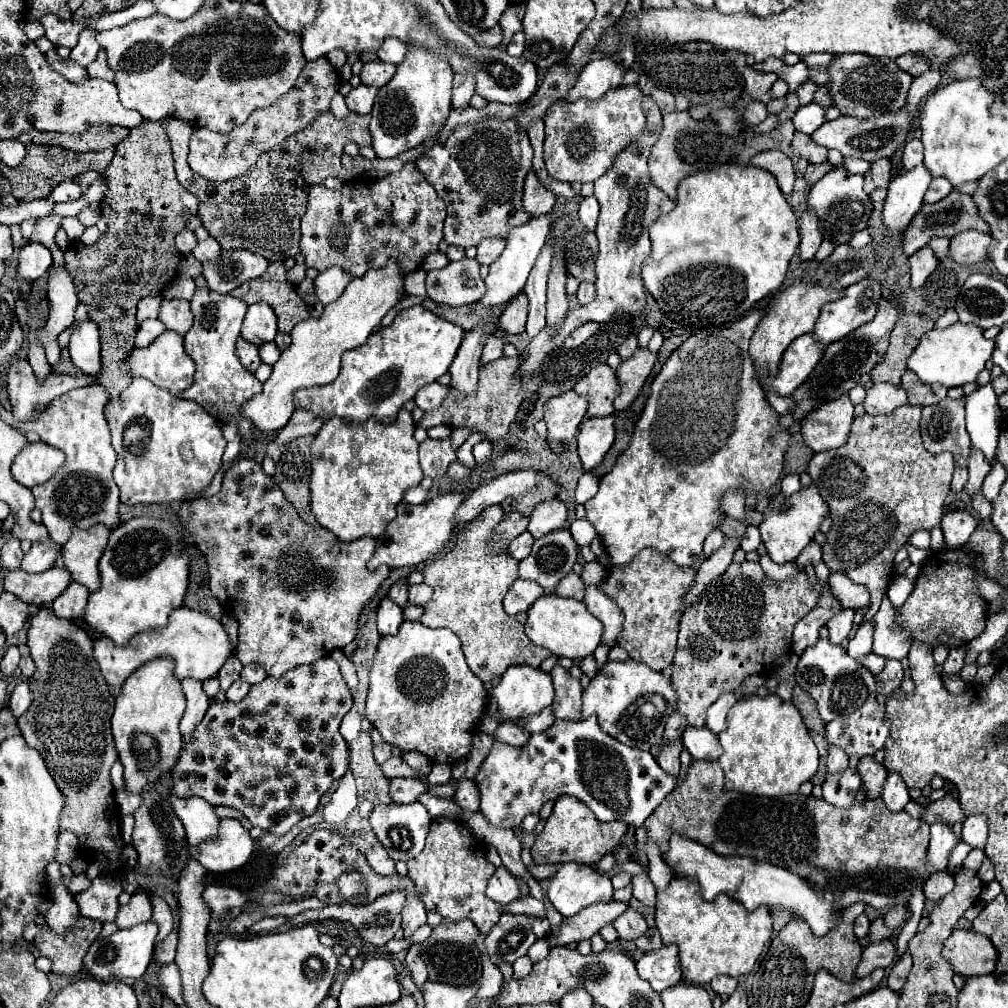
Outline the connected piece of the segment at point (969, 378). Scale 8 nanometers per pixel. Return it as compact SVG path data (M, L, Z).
M954 323L948 329L932 329L928 331L918 347L912 351L908 359L908 369L912 369L922 383L940 383L944 387L956 387L976 381L978 373L986 367L986 361L992 357L994 341L984 337L984 331L976 325Z

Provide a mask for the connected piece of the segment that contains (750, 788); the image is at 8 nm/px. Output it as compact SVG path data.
M770 693L766 697L742 697L728 713L728 725L718 735L724 747L718 759L724 769L724 789L746 795L784 797L798 793L798 787L818 769L818 749L800 717L800 711Z

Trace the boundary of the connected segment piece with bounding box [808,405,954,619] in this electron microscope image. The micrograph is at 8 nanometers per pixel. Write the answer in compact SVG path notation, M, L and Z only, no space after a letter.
M902 405L888 415L862 415L856 417L850 429L850 437L842 447L814 453L808 473L818 487L824 501L830 505L832 529L822 545L824 563L830 571L844 571L854 583L862 583L870 591L870 605L866 617L870 619L888 587L892 561L900 547L904 547L914 531L934 529L940 525L944 515L944 499L950 491L954 461L952 453L932 455L924 449L920 437L920 413L922 407Z

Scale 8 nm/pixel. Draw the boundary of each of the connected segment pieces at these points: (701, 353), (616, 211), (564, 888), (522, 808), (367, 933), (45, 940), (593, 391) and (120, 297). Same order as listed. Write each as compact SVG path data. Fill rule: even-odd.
M752 309L744 319L740 321L734 321L730 323L728 327L718 327L718 329L712 329L712 331L700 331L696 335L690 335L672 355L670 359L662 365L662 371L656 375L656 379L652 381L652 393L644 405L644 411L642 411L642 417L638 419L636 423L636 429L634 429L634 435L630 439L630 445L628 449L618 457L614 469L610 473L606 473L602 479L600 479L600 489L598 493L586 501L586 519L596 527L600 539L602 539L602 545L612 561L612 565L628 565L632 561L634 555L638 555L644 547L652 547L652 549L658 549L666 555L672 557L674 563L678 565L696 565L696 561L702 557L702 543L704 539L720 527L720 521L724 519L724 511L720 509L722 505L722 495L726 491L740 491L744 495L752 493L752 495L760 495L760 493L766 493L774 483L776 479L780 477L782 473L782 465L784 465L784 451L786 451L786 445L788 445L788 439L790 439L790 433L786 429L780 429L780 415L776 415L776 411L772 411L772 407L766 403L766 395L764 395L764 389L762 385L758 383L756 379L756 371L754 371L754 363L748 355L748 343L750 343L750 337L756 329L756 325L760 323L760 319L766 315L766 309Z
M650 97L644 99L644 109L648 115L648 125L646 125L644 135L636 139L634 143L630 143L616 157L612 171L606 171L600 179L594 181L594 195L600 203L600 217L596 225L596 235L600 243L600 253L596 257L596 299L576 311L570 311L564 323L560 323L560 331L554 333L554 331L548 331L548 327L544 327L534 339L530 339L530 343L526 345L522 353L520 369L516 371L516 377L522 381L526 381L530 373L534 373L542 365L544 357L552 349L560 347L564 339L568 337L568 333L572 333L572 329L576 329L580 323L588 323L588 321L606 323L618 313L632 313L632 315L640 313L646 305L646 287L642 283L640 269L648 261L648 255L650 255L648 227L662 213L672 211L676 207L676 201L664 195L650 179L648 155L662 131L662 113Z
M622 844L619 845L615 851L616 856L616 867L608 873L604 871L598 871L590 865L578 865L578 863L564 863L560 867L560 871L552 877L552 885L548 889L548 899L550 903L556 907L556 911L560 911L564 917L570 917L574 913L578 913L580 909L592 905L592 903L598 903L598 901L610 901L612 899L612 883L610 883L610 873L618 873L621 871L623 863L630 859L630 854L627 848Z
M588 717L582 721L554 721L554 725L544 731L530 737L530 741L524 747L512 747L502 741L494 741L488 757L480 765L474 783L478 785L480 793L480 813L486 817L490 825L514 829L520 827L522 819L526 815L536 815L542 805L550 799L556 799L558 795L574 795L580 801L584 801L600 821L626 821L638 828L643 826L646 817L662 803L662 799L676 787L678 775L666 773L658 761L650 755L650 751L642 751L636 747L628 747L610 735L606 735L596 717ZM620 789L626 791L626 801L620 801Z
M396 889L396 891L390 891L386 895L380 895L376 901L366 903L366 905L344 903L344 905L330 905L330 907L324 907L319 910L306 910L296 916L287 918L285 923L289 926L301 926L311 922L322 922L322 919L336 919L341 922L350 921L368 943L380 947L386 941L390 941L396 935L396 931L400 929L400 923L402 923L402 915L400 913L402 913L404 903L406 903L406 891Z
M80 917L76 921L76 927L64 935L56 935L50 927L42 927L42 931L36 935L36 943L52 961L52 973L56 975L76 975L82 969L82 957L86 955L92 941L100 935L102 923Z
M606 363L596 365L586 377L582 377L576 383L574 389L576 389L576 393L590 395L586 419L614 413L612 401L620 393L620 385L616 379L616 369L612 369L610 365L606 365Z
M150 121L130 129L128 139L122 139L116 145L116 153L108 169L104 171L106 179L106 197L100 205L102 217L106 219L106 233L100 239L86 247L78 241L70 243L66 249L66 267L74 279L78 299L88 305L88 315L98 323L100 343L102 343L102 369L96 375L98 383L110 391L110 399L116 399L118 393L130 383L128 373L122 371L124 355L134 347L136 337L136 303L146 295L160 295L176 275L180 263L178 251L174 247L174 237L186 227L186 217L194 217L198 211L198 199L188 193L176 179L174 159L170 153L170 139L164 129L166 121Z

